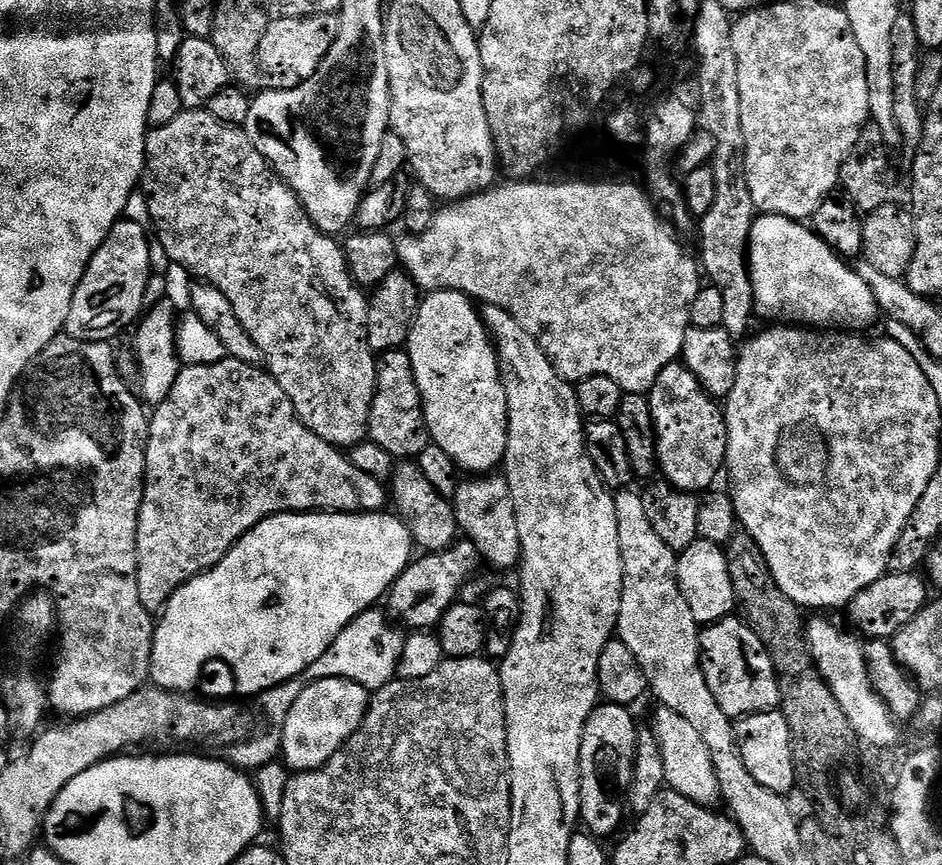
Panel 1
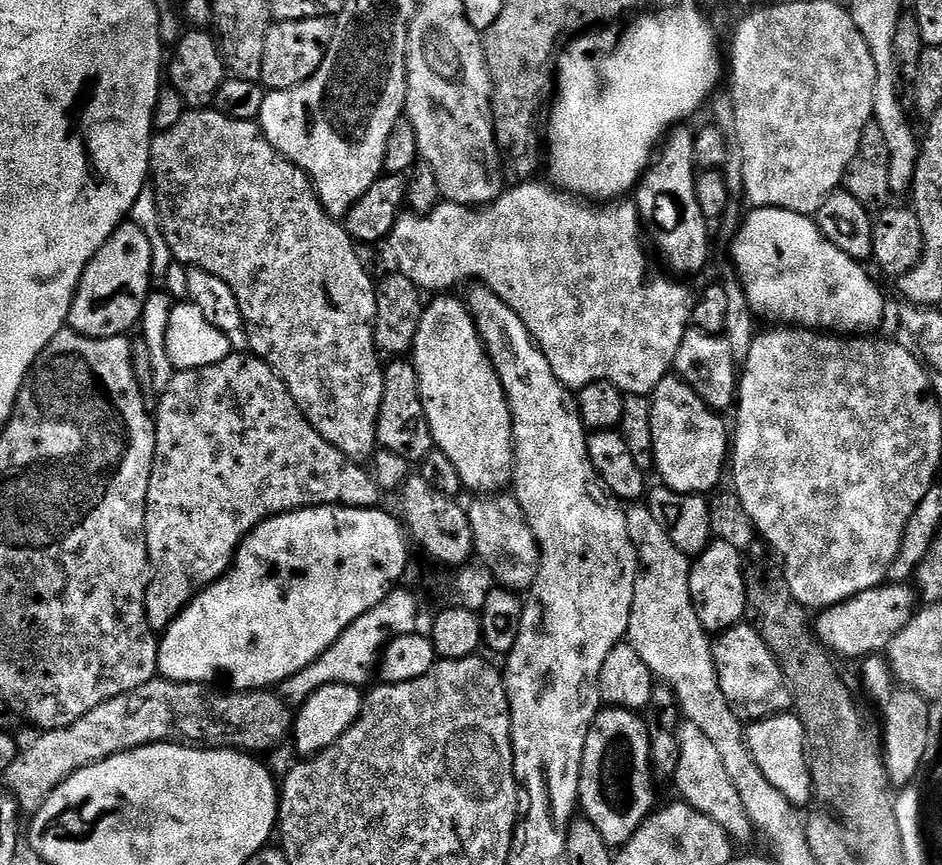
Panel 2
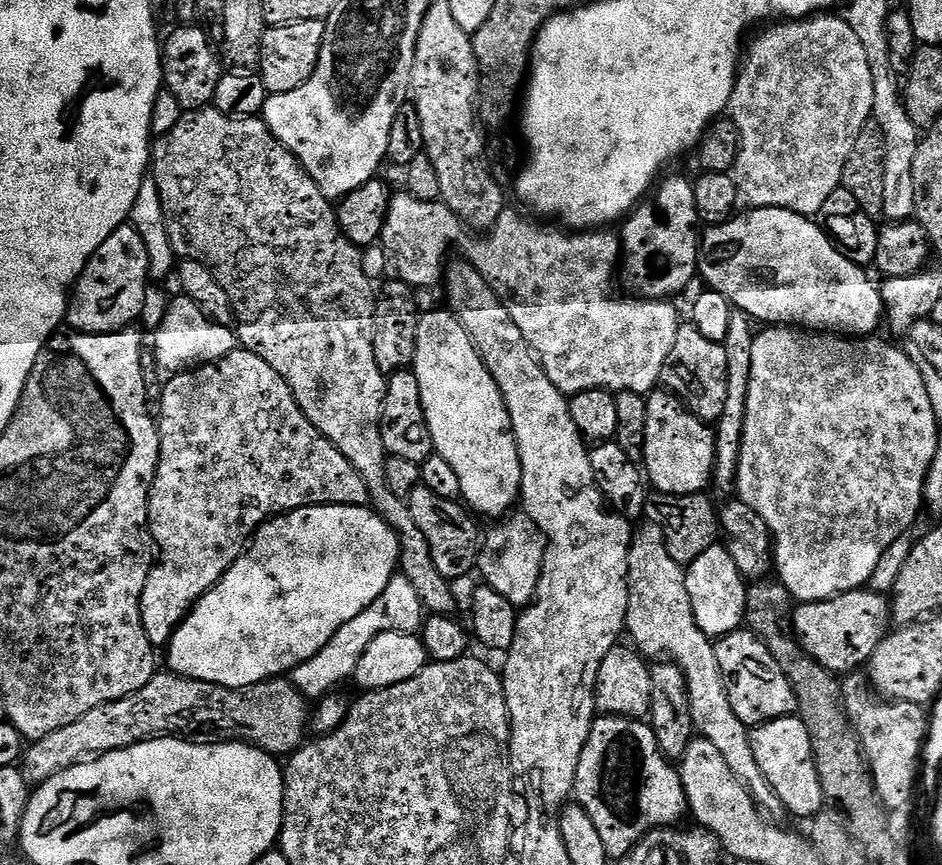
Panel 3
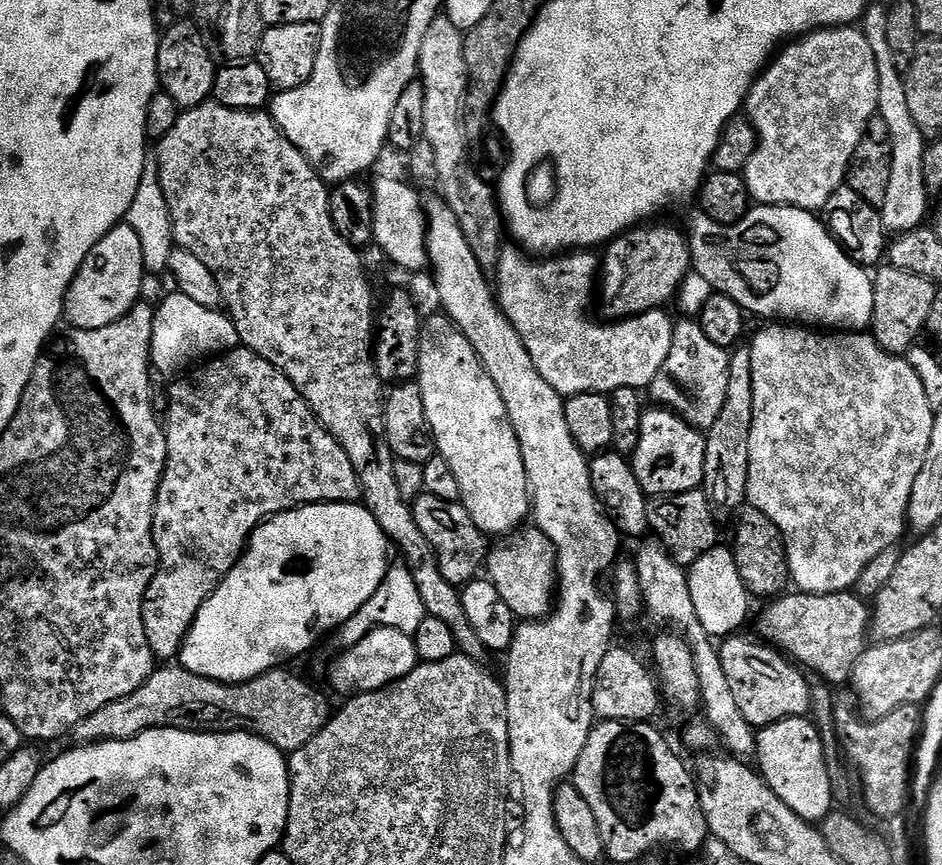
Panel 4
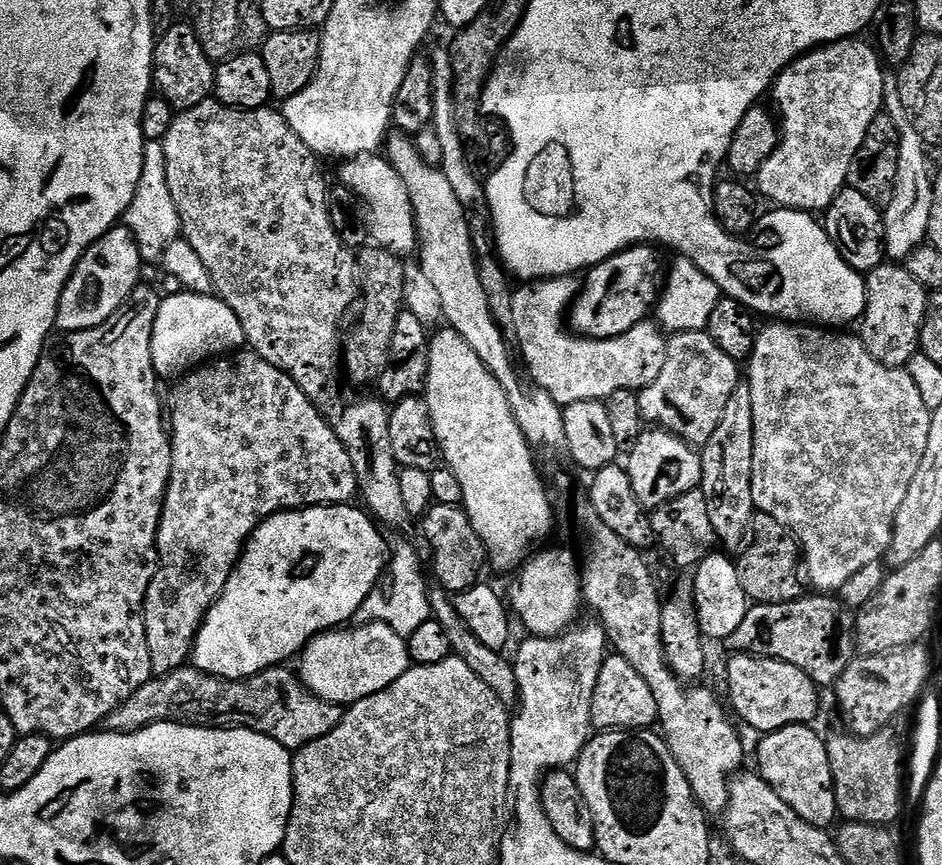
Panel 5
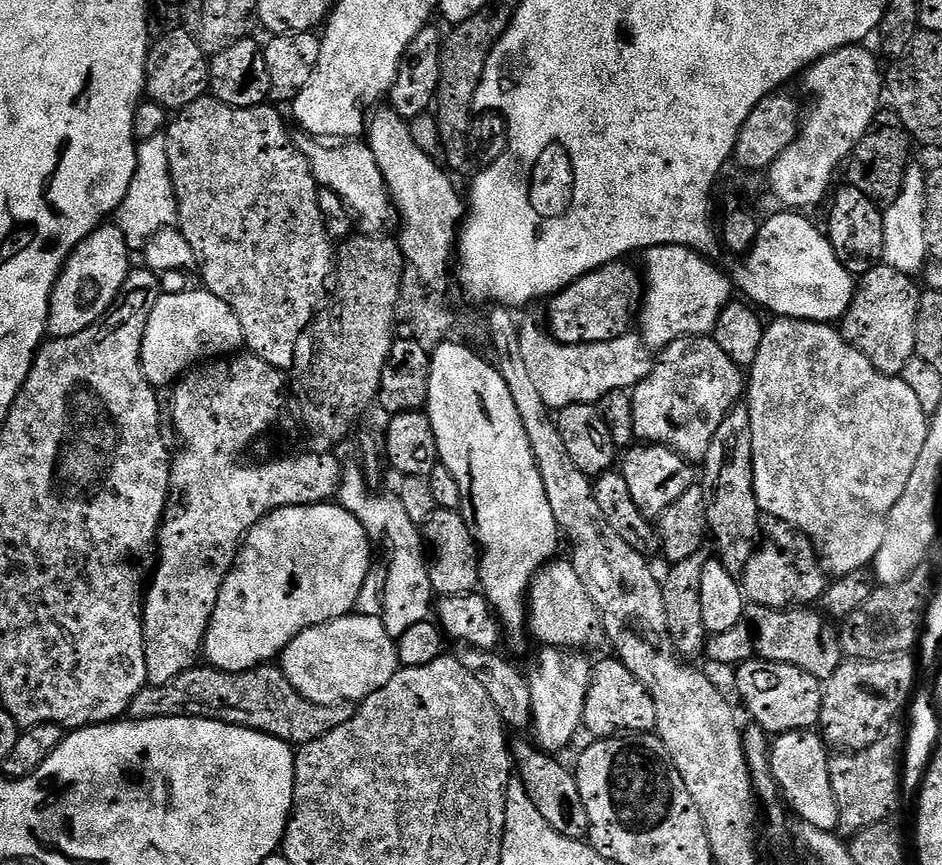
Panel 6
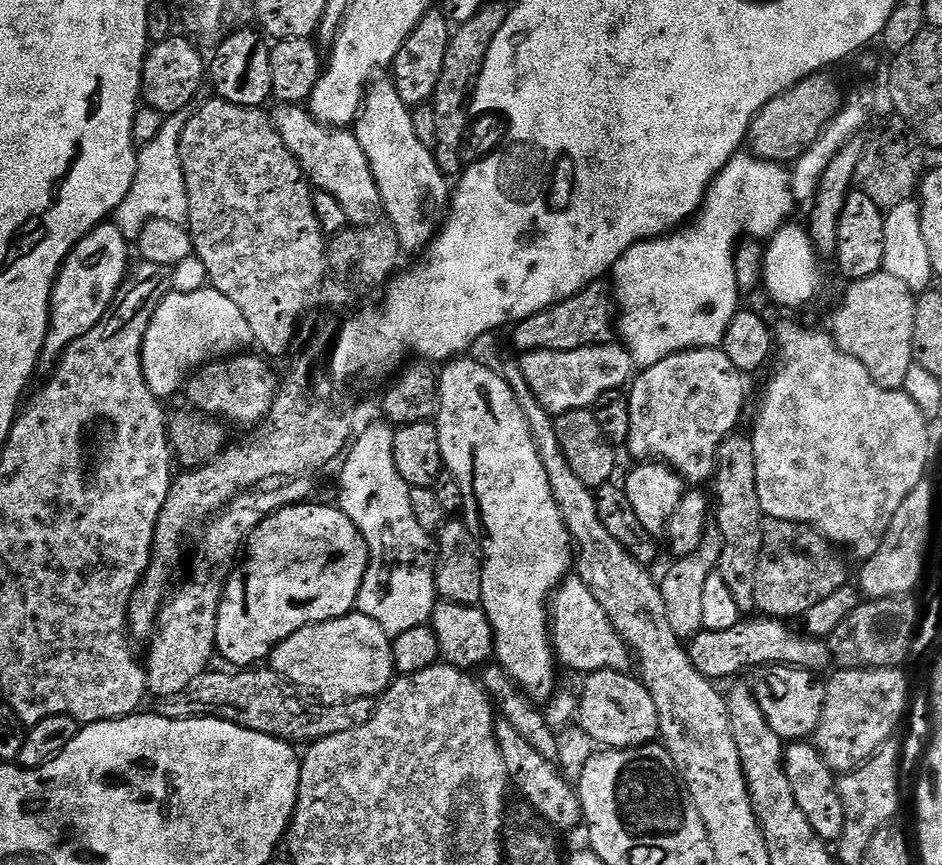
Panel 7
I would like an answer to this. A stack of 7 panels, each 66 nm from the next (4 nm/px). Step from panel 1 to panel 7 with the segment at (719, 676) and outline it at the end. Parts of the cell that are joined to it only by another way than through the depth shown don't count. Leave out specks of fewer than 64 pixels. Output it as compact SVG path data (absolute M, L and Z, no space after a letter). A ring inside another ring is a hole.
M769 664L761 667L753 676L756 677L750 680L750 687L758 706L762 706L762 714L766 714L766 722L770 722L770 728L785 742L807 741L822 718L826 702L825 681L816 680L820 679L817 673L796 668L792 664Z

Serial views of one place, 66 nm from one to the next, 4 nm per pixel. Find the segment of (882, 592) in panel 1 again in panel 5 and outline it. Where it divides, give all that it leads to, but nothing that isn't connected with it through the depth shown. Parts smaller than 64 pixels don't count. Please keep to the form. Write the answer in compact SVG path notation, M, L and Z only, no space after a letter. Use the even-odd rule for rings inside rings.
M801 594L796 600L783 600L781 604L753 603L748 609L746 618L738 630L734 630L732 637L726 642L727 647L736 654L750 656L765 656L771 660L781 660L790 666L798 666L806 678L810 678L821 689L831 689L840 681L844 671L852 665L857 655L856 647L856 617L853 609L848 608L843 602L832 594Z

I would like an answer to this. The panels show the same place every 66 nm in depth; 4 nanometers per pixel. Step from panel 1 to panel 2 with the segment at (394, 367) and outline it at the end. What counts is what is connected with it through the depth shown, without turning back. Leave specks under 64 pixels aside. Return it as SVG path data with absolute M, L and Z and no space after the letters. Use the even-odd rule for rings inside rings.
M392 358L383 365L383 370L384 389L376 423L376 443L386 450L394 450L394 454L406 458L409 462L419 462L422 458L426 458L426 454L434 451L434 445L426 410L422 406L415 363L408 358Z

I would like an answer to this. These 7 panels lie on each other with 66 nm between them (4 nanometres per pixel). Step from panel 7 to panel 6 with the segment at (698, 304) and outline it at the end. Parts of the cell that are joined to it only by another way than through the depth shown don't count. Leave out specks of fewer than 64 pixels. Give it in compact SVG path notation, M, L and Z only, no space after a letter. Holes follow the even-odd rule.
M673 244L658 246L647 249L642 259L646 303L638 312L638 335L645 345L652 350L664 350L683 336L709 335L716 327L718 314L722 314L724 307L733 299L733 281L729 277L727 280L712 265L709 257L701 256L693 248Z

